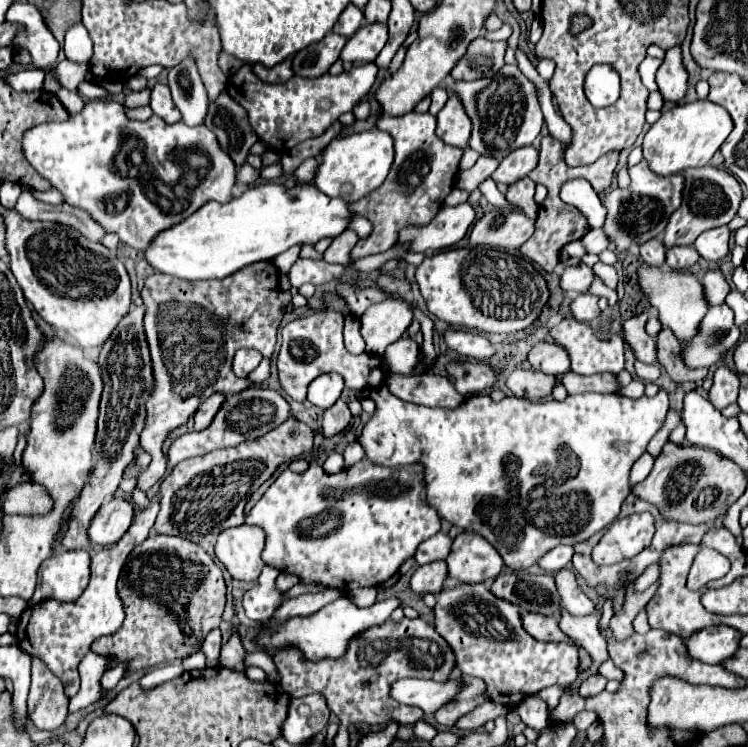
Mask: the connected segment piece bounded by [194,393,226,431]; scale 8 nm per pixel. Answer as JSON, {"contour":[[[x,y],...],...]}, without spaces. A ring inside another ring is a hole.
{"contour":[[[216,393],[216,395],[208,397],[208,399],[198,407],[198,411],[196,411],[196,415],[194,415],[194,429],[196,429],[196,431],[206,429],[206,427],[212,423],[212,419],[214,419],[214,415],[220,411],[224,399],[226,399],[226,395]]]}

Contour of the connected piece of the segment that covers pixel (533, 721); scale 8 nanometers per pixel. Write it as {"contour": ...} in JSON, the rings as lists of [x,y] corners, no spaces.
{"contour":[[[536,695],[532,697],[526,697],[522,701],[522,705],[518,703],[518,715],[520,719],[524,721],[526,727],[532,727],[536,731],[542,731],[546,725],[548,725],[548,709],[546,709],[546,703],[540,701]]]}

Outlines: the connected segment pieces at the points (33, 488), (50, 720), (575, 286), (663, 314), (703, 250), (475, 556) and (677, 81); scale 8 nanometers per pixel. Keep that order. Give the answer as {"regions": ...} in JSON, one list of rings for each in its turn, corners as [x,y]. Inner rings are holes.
{"regions":[[[[18,483],[6,491],[2,501],[4,513],[46,513],[52,505],[52,497],[46,495],[42,485]]],[[[38,659],[32,663],[28,715],[38,729],[46,731],[58,729],[68,715],[68,697],[64,695],[62,681]]],[[[580,263],[576,267],[564,267],[564,271],[560,275],[560,287],[564,291],[586,293],[592,279],[594,279],[594,271],[590,267],[586,267],[584,263]]],[[[638,267],[638,281],[648,281],[640,285],[644,297],[648,303],[658,311],[658,319],[664,327],[668,327],[682,343],[690,343],[690,339],[696,335],[700,327],[700,319],[704,319],[708,311],[708,301],[704,297],[704,285],[702,281],[690,273],[690,271],[664,271],[660,267]]],[[[714,227],[712,231],[704,231],[700,239],[696,239],[694,247],[706,261],[720,261],[728,255],[728,239],[730,239],[730,229],[724,227]]],[[[460,533],[446,557],[448,579],[458,583],[488,583],[496,579],[504,567],[500,553],[480,535]]],[[[672,47],[666,51],[664,63],[656,75],[656,83],[664,101],[672,101],[672,103],[680,101],[686,93],[686,81],[688,81],[688,73],[682,65],[682,51],[680,47]]]]}

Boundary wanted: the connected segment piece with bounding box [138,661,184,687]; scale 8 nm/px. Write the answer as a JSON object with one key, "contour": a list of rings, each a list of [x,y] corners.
{"contour":[[[178,661],[176,667],[156,667],[156,669],[152,669],[150,673],[146,673],[138,683],[140,683],[142,687],[154,687],[154,685],[160,685],[160,683],[164,683],[164,681],[170,681],[170,679],[178,677],[182,671],[184,671],[182,661]]]}

